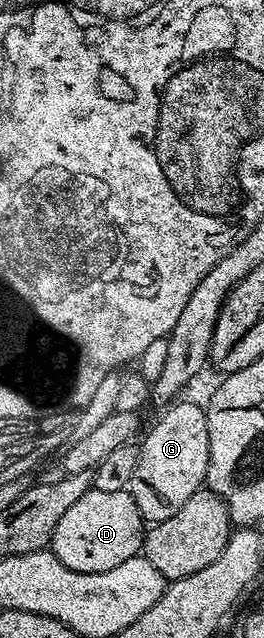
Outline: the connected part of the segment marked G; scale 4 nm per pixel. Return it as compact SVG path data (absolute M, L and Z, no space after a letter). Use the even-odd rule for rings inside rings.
M177 400L163 410L164 413L152 425L152 430L139 442L140 454L134 466L130 492L145 522L155 523L170 519L194 491L198 491L208 479L210 463L210 435L208 415L203 404Z

